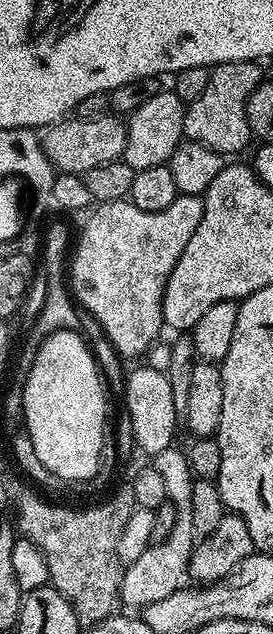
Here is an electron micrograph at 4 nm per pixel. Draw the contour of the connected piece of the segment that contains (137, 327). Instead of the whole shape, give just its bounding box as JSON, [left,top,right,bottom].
[69,193,203,358]

